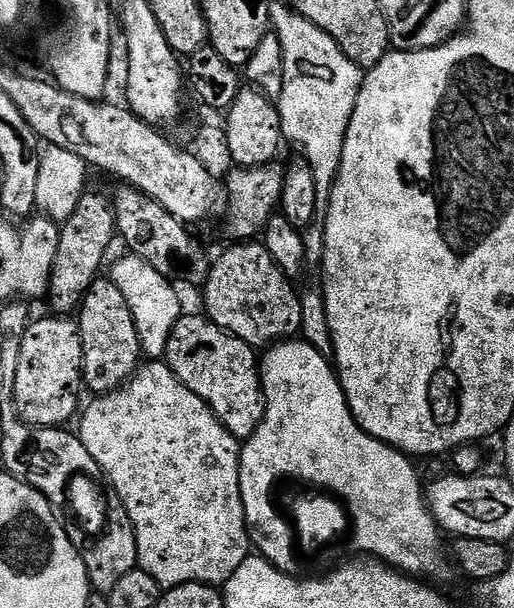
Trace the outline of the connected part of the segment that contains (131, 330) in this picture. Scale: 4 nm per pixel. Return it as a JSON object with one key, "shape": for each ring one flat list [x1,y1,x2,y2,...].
{"shape":[[105,280,92,286,93,283,84,295,85,303,81,306,79,317,81,346,85,350,83,378,88,389,90,386,97,396,105,396,134,377,143,358,143,338,138,331,138,320,115,283]]}

